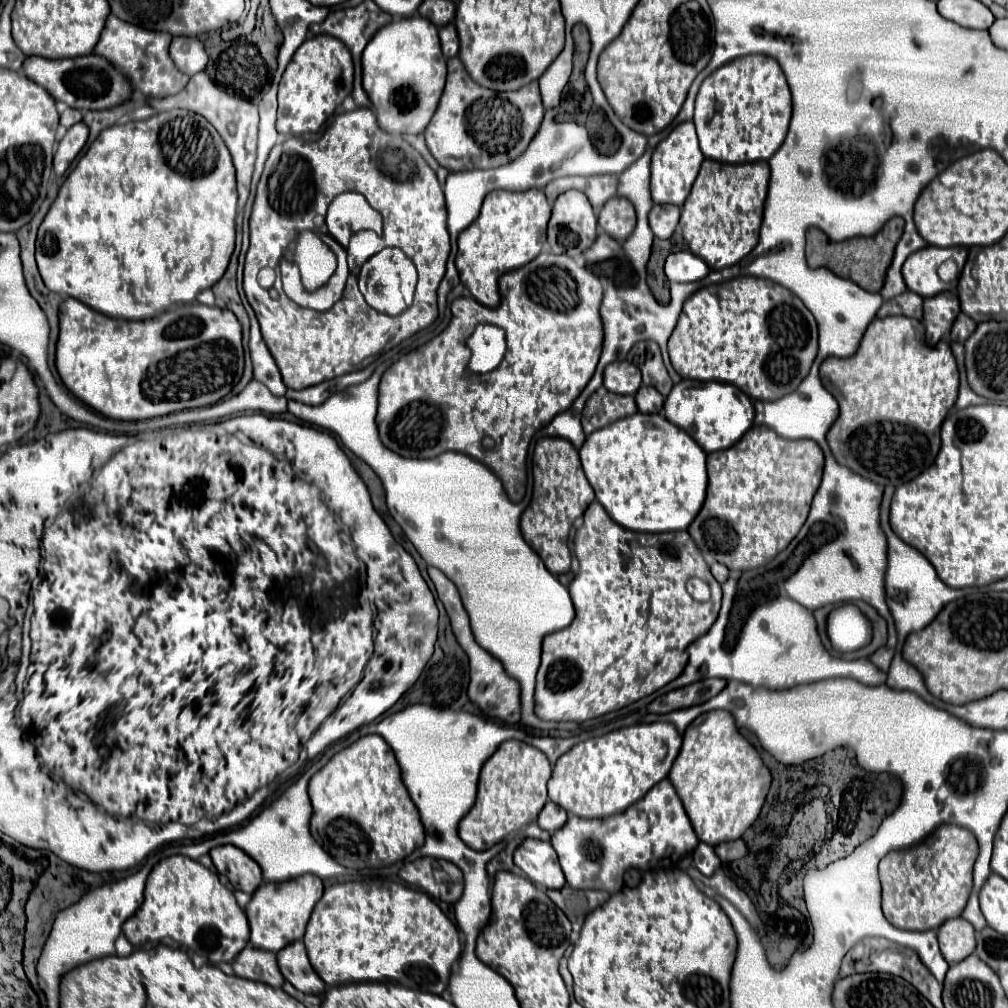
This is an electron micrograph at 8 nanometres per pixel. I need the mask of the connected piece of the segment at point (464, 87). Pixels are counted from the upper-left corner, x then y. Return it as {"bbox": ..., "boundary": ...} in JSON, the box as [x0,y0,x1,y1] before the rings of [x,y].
{"bbox":[424,57,544,171],"boundary":[[[458,57],[448,59],[448,79],[442,93],[442,101],[424,129],[426,145],[434,159],[448,171],[464,169],[492,169],[514,161],[526,151],[530,141],[540,129],[544,117],[544,105],[538,91],[538,81],[518,91],[492,91],[480,87],[466,73]]]}

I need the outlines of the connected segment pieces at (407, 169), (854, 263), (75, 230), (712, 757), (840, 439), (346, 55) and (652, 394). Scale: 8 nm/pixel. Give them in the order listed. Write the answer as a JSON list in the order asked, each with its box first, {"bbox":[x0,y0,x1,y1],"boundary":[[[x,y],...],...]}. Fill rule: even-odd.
[{"bbox":[244,107,450,389],"boundary":[[[360,107],[348,113],[340,113],[334,117],[334,123],[328,127],[328,131],[318,141],[306,141],[300,137],[290,137],[284,143],[276,145],[270,151],[270,157],[266,161],[264,173],[258,183],[256,201],[250,217],[250,249],[246,253],[246,265],[244,265],[244,291],[246,297],[260,321],[262,337],[276,359],[276,365],[280,367],[282,379],[290,389],[306,389],[312,385],[318,385],[322,381],[330,381],[334,377],[360,371],[368,367],[376,357],[390,351],[404,339],[412,337],[420,329],[426,329],[432,325],[438,317],[438,301],[436,291],[438,285],[446,273],[446,261],[450,255],[450,235],[446,229],[446,203],[442,187],[436,179],[436,173],[428,167],[428,163],[422,159],[422,155],[410,147],[400,135],[390,135],[382,131],[376,123],[376,115],[372,109]],[[346,191],[356,191],[366,197],[366,201],[382,215],[382,243],[386,247],[398,247],[406,253],[408,259],[418,269],[418,287],[414,293],[414,303],[404,313],[390,317],[376,309],[372,309],[362,293],[358,291],[356,279],[348,279],[348,285],[344,289],[342,301],[334,305],[334,309],[326,313],[316,313],[312,309],[304,309],[290,301],[286,293],[282,293],[282,283],[276,279],[272,289],[264,289],[258,283],[258,271],[262,267],[278,269],[278,261],[282,253],[286,251],[288,243],[298,237],[296,251],[294,251],[294,263],[298,263],[303,285],[309,291],[314,291],[326,283],[326,279],[336,269],[334,253],[328,245],[320,241],[316,233],[326,233],[326,209],[330,201]]]},{"bbox":[806,217,904,293],"boundary":[[[892,217],[874,237],[854,237],[854,239],[848,239],[842,243],[834,243],[820,229],[810,227],[806,233],[806,241],[808,241],[806,243],[806,259],[812,269],[828,267],[838,277],[848,277],[854,283],[858,283],[862,289],[866,289],[870,293],[878,293],[884,285],[884,277],[892,263],[894,249],[896,249],[898,239],[902,237],[902,231],[904,231],[904,219]]]},{"bbox":[36,109,238,319],"boundary":[[[174,109],[174,111],[158,113],[158,115],[144,119],[144,121],[130,121],[124,125],[112,125],[98,135],[98,139],[90,145],[86,155],[78,161],[76,169],[64,181],[64,185],[58,191],[58,197],[54,199],[48,215],[44,217],[44,221],[38,229],[38,239],[36,239],[38,271],[42,275],[44,285],[50,291],[60,293],[64,297],[78,299],[84,305],[88,305],[104,315],[118,317],[118,319],[154,317],[156,313],[164,313],[174,303],[194,301],[194,297],[200,291],[210,289],[224,275],[228,261],[230,261],[230,255],[234,251],[236,199],[238,199],[238,195],[236,195],[236,169],[232,163],[232,155],[230,155],[228,147],[224,145],[222,137],[218,135],[218,131],[212,127],[212,123],[208,123],[202,115],[192,113],[192,111]],[[178,169],[194,169],[194,181],[190,181],[190,177],[182,177],[182,173],[178,173]]]},{"bbox":[668,711,772,845],"boundary":[[[708,711],[700,715],[684,733],[684,743],[680,749],[680,755],[676,757],[672,771],[668,775],[672,781],[678,797],[684,803],[684,809],[692,821],[692,827],[700,841],[708,845],[718,845],[724,841],[740,839],[744,831],[758,819],[760,809],[766,801],[772,775],[768,767],[762,763],[758,751],[738,733],[734,717],[728,711]]]},{"bbox":[820,319,960,487],"boundary":[[[874,319],[868,325],[856,355],[848,359],[828,357],[820,367],[820,375],[822,383],[840,405],[840,417],[828,431],[828,445],[840,465],[878,485],[898,487],[918,477],[934,463],[940,451],[940,425],[954,407],[960,385],[958,365],[948,341],[940,341],[936,347],[926,345],[926,329],[918,319]]]},{"bbox":[278,35,354,135],"boundary":[[[316,35],[302,43],[302,49],[294,53],[294,61],[288,63],[280,89],[278,89],[278,133],[302,135],[316,133],[338,105],[352,93],[354,63],[350,51],[342,41],[330,35]]]},{"bbox":[636,385,664,413],"boundary":[[[642,385],[636,393],[636,405],[638,405],[640,413],[662,413],[664,397],[654,387]]]}]

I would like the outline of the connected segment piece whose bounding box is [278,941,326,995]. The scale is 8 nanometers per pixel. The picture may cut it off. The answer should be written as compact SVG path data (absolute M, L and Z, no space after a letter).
M294 941L278 953L278 965L286 981L298 987L302 993L320 995L326 991L326 983L318 977L314 967L308 961L306 947L302 941Z

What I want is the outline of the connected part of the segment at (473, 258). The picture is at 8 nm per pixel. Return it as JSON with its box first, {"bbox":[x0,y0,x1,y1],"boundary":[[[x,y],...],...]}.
{"bbox":[456,189,550,307],"boundary":[[[528,189],[522,193],[492,191],[486,195],[478,219],[460,233],[456,255],[460,281],[470,289],[476,301],[486,307],[496,307],[500,303],[500,275],[530,263],[540,253],[542,243],[546,241],[550,209],[542,189]]]}

